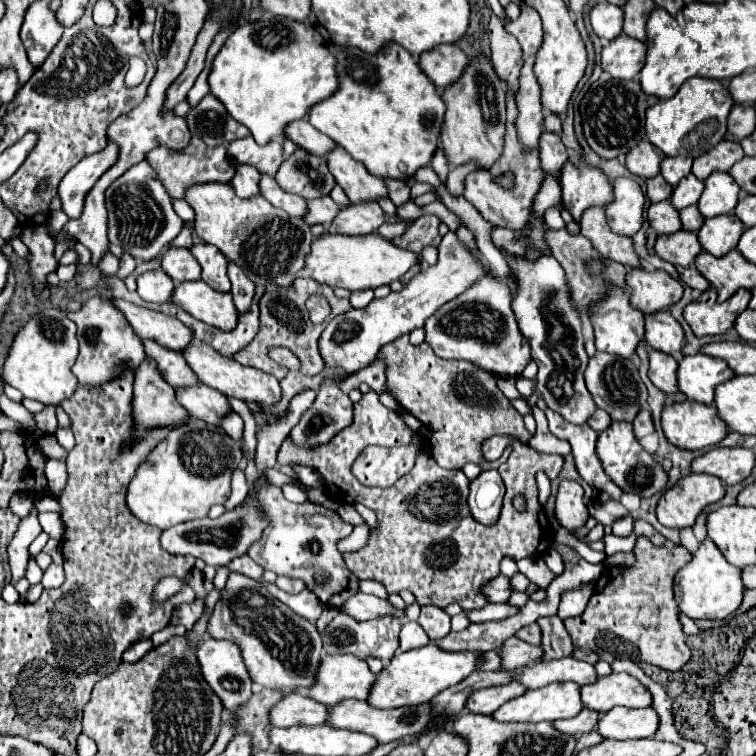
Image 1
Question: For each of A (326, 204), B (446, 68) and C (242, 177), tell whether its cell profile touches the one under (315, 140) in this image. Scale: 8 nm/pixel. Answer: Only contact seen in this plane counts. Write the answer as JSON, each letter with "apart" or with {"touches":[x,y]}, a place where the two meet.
{"A":"apart","B":"apart","C":"apart"}

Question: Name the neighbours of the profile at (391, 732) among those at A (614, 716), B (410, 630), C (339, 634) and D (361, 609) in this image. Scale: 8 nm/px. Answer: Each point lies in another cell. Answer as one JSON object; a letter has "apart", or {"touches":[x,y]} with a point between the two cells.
{"A":"apart","B":"apart","C":"apart","D":"apart"}

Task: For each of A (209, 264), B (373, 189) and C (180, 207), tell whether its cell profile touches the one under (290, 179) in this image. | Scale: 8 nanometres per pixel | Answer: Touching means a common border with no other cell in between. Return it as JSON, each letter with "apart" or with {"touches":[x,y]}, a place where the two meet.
{"A":"apart","B":{"touches":[329,171]},"C":"apart"}

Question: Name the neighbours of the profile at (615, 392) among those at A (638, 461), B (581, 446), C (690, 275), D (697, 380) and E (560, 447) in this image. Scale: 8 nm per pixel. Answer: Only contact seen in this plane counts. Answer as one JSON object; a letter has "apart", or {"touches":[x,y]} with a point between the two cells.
{"A":{"touches":[622,420]},"B":"apart","C":"apart","D":"apart","E":"apart"}

